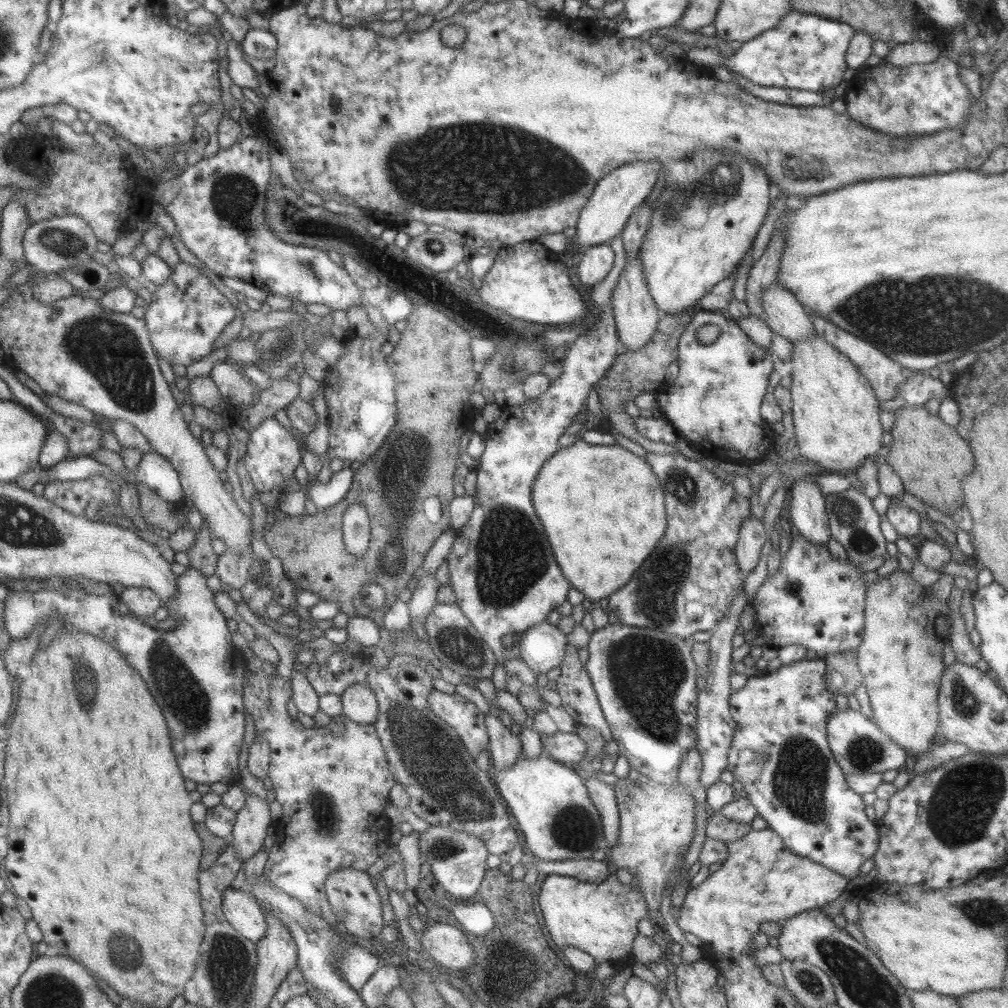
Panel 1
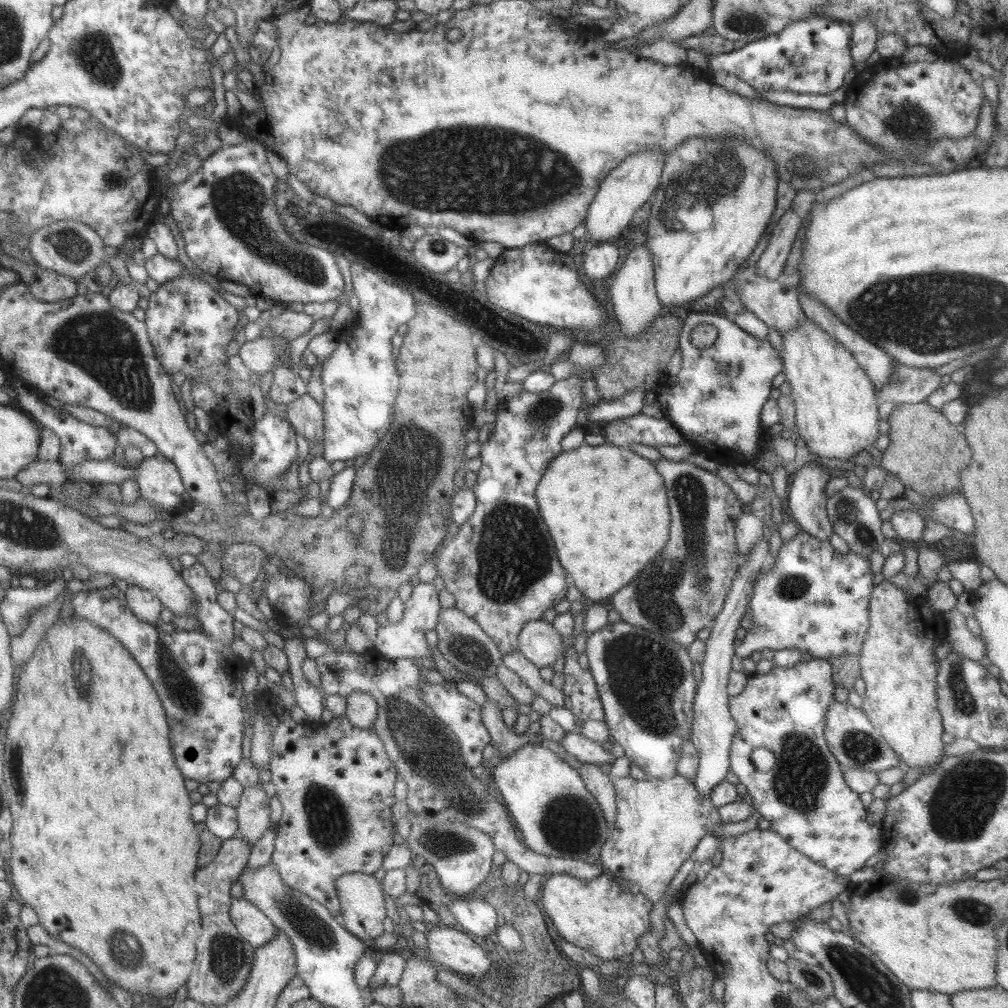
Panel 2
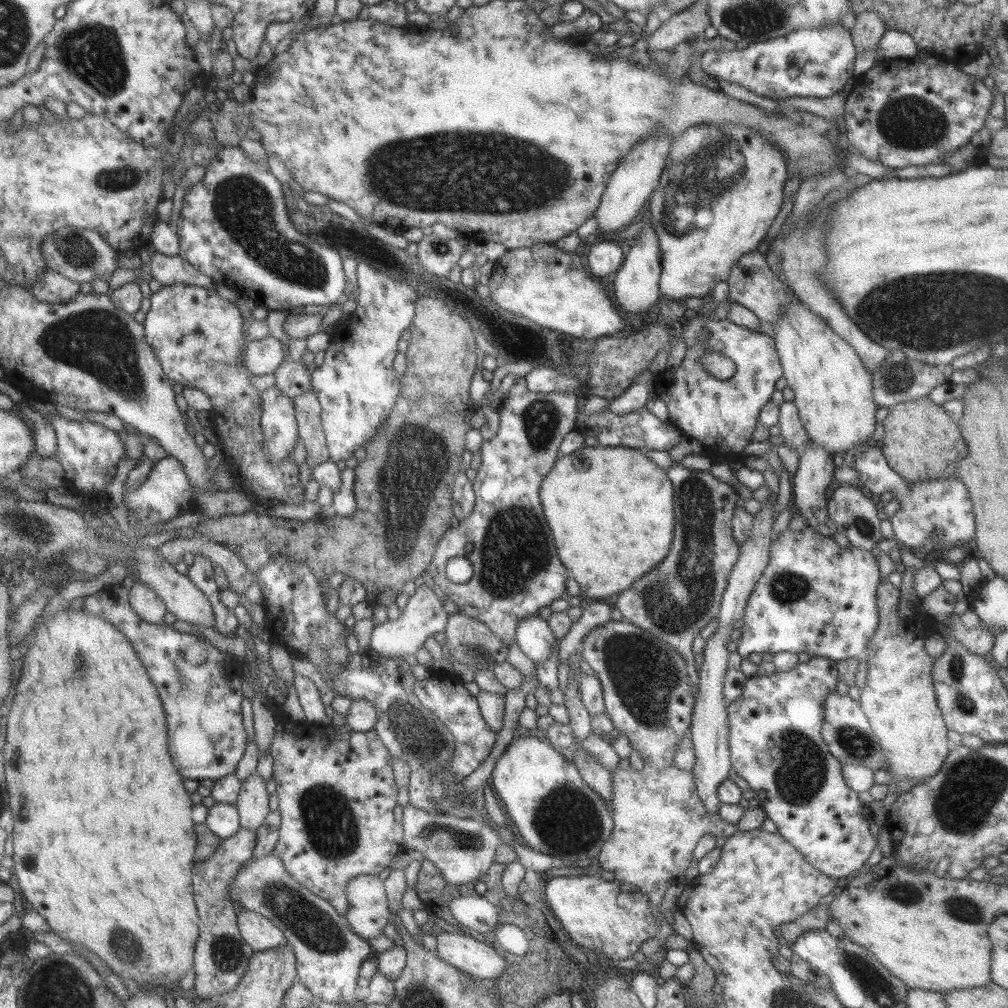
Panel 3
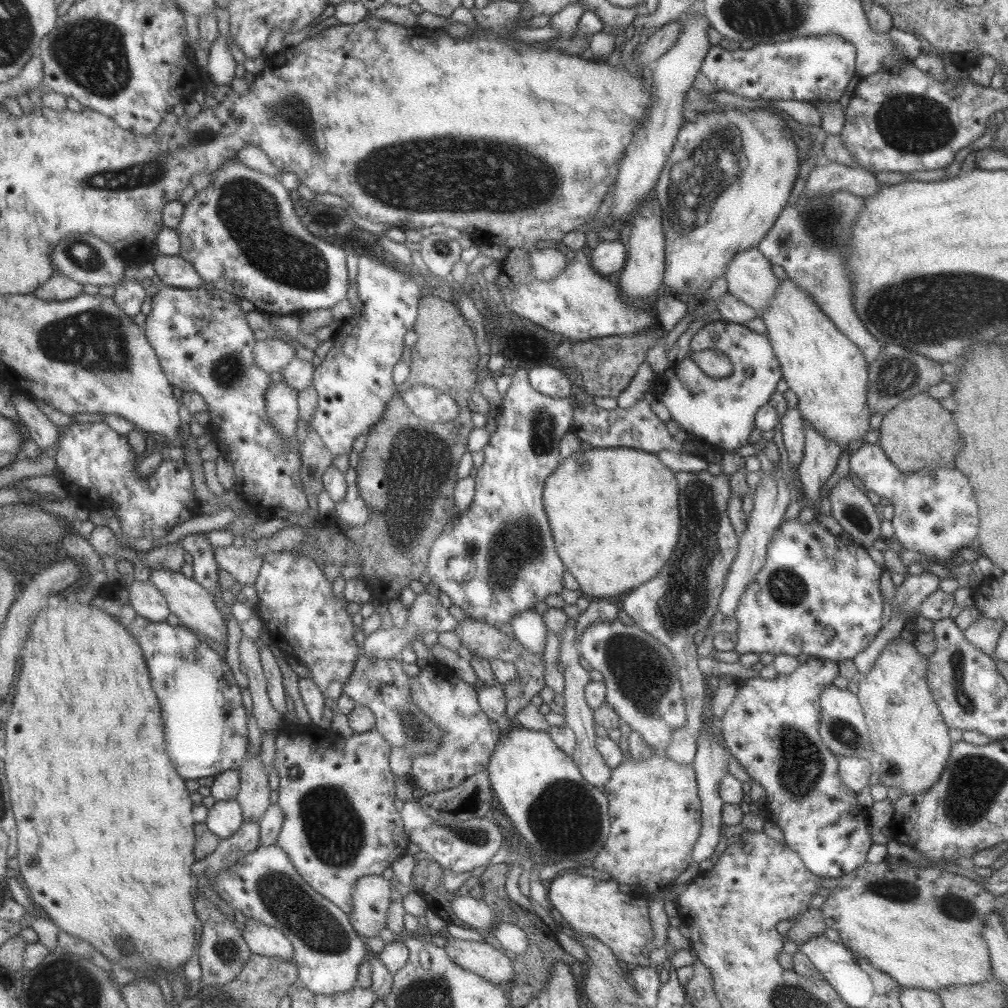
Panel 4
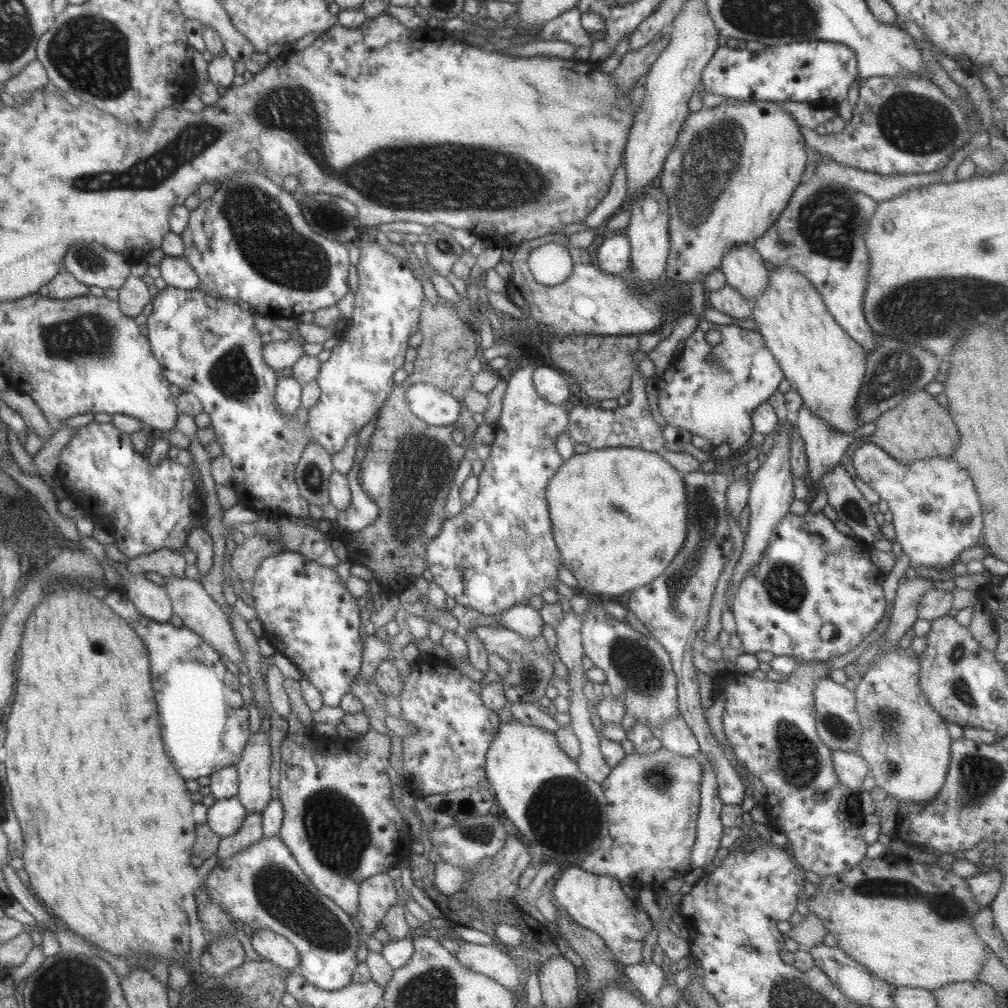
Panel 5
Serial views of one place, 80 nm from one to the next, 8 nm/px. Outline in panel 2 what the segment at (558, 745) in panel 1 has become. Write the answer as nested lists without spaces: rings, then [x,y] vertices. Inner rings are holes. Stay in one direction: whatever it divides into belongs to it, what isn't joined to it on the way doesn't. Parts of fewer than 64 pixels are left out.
[[[575,731],[565,733],[558,743],[569,756],[574,756],[579,762],[601,765],[607,762],[611,764],[614,760],[609,746],[595,744]]]

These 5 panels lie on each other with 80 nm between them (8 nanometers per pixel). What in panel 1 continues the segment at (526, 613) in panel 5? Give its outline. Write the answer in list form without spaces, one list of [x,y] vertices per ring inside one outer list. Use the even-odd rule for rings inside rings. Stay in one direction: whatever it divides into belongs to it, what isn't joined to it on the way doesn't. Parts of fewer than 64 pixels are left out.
[[[545,621],[527,628],[517,641],[520,659],[537,675],[545,675],[563,660],[566,635]]]

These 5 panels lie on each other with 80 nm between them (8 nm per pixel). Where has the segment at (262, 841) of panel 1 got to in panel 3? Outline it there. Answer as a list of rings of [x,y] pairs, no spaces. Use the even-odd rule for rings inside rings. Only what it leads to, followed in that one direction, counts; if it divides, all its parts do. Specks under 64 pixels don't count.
[[[256,773],[243,780],[234,802],[238,812],[239,827],[257,833],[265,817],[270,813],[267,806],[265,782]]]

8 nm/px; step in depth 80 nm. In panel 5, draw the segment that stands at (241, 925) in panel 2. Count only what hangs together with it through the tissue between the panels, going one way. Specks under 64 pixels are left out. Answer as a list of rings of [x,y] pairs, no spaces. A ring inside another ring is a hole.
[[[267,929],[252,930],[249,942],[261,959],[271,961],[289,972],[297,970],[297,949],[283,935]]]

